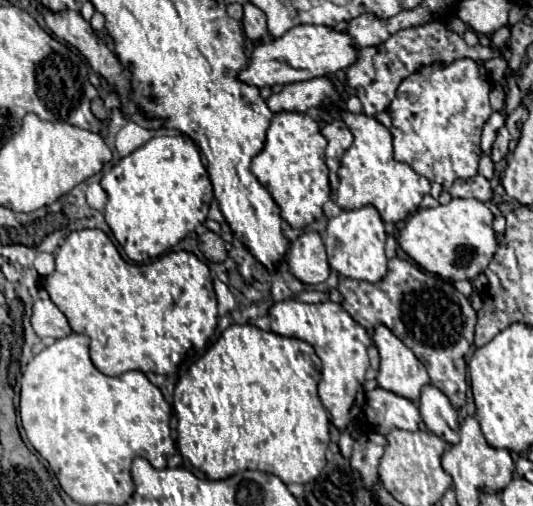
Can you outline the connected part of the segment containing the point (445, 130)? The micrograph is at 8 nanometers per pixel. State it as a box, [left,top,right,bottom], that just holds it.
[390,59,492,189]

